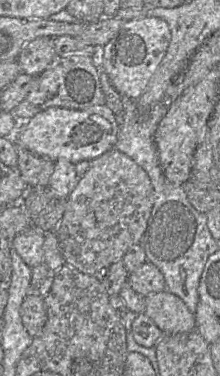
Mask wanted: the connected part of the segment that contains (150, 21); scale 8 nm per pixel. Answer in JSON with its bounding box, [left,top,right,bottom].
[99,17,171,100]

